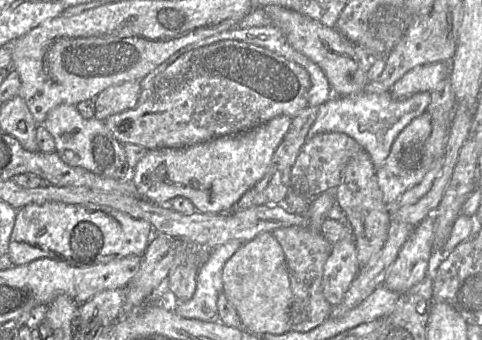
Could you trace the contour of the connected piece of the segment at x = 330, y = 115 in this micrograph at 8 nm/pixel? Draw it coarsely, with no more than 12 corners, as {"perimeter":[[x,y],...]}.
{"perimeter":[[430,92],[332,95],[306,140],[339,132],[381,167]]}

